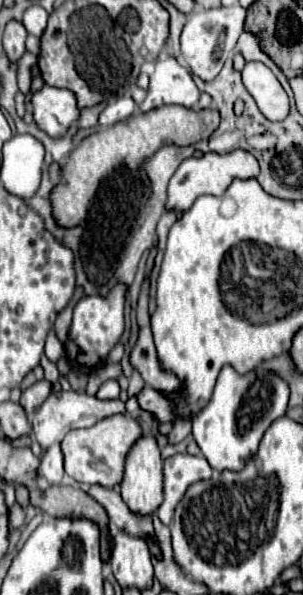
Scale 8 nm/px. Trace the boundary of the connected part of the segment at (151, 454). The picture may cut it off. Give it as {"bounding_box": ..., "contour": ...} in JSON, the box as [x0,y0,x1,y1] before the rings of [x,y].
{"bounding_box":[119,430,163,514],"contour":[[[151,430],[143,432],[131,446],[125,458],[125,476],[119,488],[125,504],[137,514],[151,514],[163,502],[163,460],[161,460],[161,448]]]}

